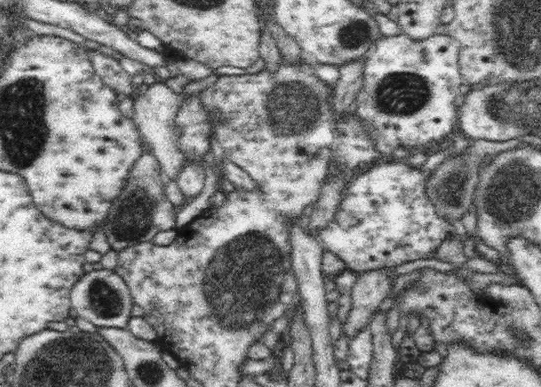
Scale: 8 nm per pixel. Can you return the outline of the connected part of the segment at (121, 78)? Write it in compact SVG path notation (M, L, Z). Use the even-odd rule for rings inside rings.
M88 50L88 58L92 62L96 73L109 85L116 93L124 93L131 95L135 100L139 95L138 90L132 84L132 76L129 75L120 66L118 60L107 55L103 55L100 51Z

